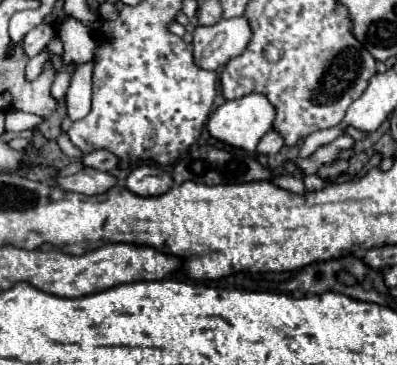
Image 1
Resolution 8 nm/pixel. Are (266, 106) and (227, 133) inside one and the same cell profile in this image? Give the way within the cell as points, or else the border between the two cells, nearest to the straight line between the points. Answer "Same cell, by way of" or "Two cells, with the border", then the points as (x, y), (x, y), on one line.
Same cell, by way of (246, 107)

